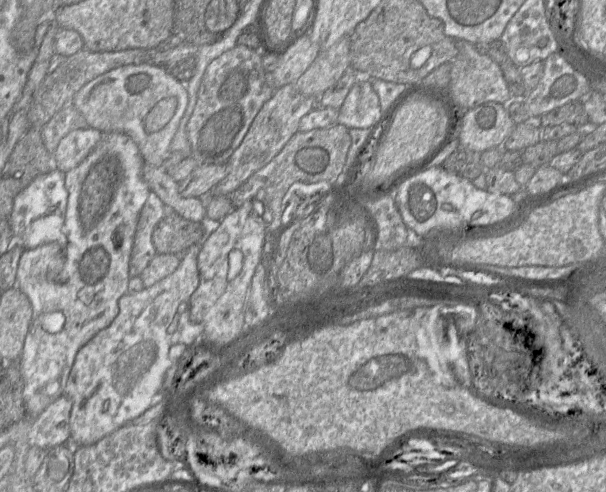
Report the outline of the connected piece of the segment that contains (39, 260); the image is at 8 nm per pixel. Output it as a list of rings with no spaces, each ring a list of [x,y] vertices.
[[[120,132],[104,133],[90,154],[77,167],[65,173],[65,187],[68,192],[68,201],[62,231],[66,235],[68,242],[64,251],[57,243],[47,243],[34,249],[24,249],[20,257],[16,274],[16,287],[28,297],[32,307],[31,324],[19,358],[19,369],[24,385],[23,398],[26,406],[26,417],[28,418],[38,417],[52,402],[65,394],[67,380],[78,351],[98,332],[107,328],[119,313],[118,301],[128,291],[128,282],[130,279],[129,262],[139,214],[150,194],[150,189],[143,178],[143,166],[144,160],[139,148],[129,136]]]

